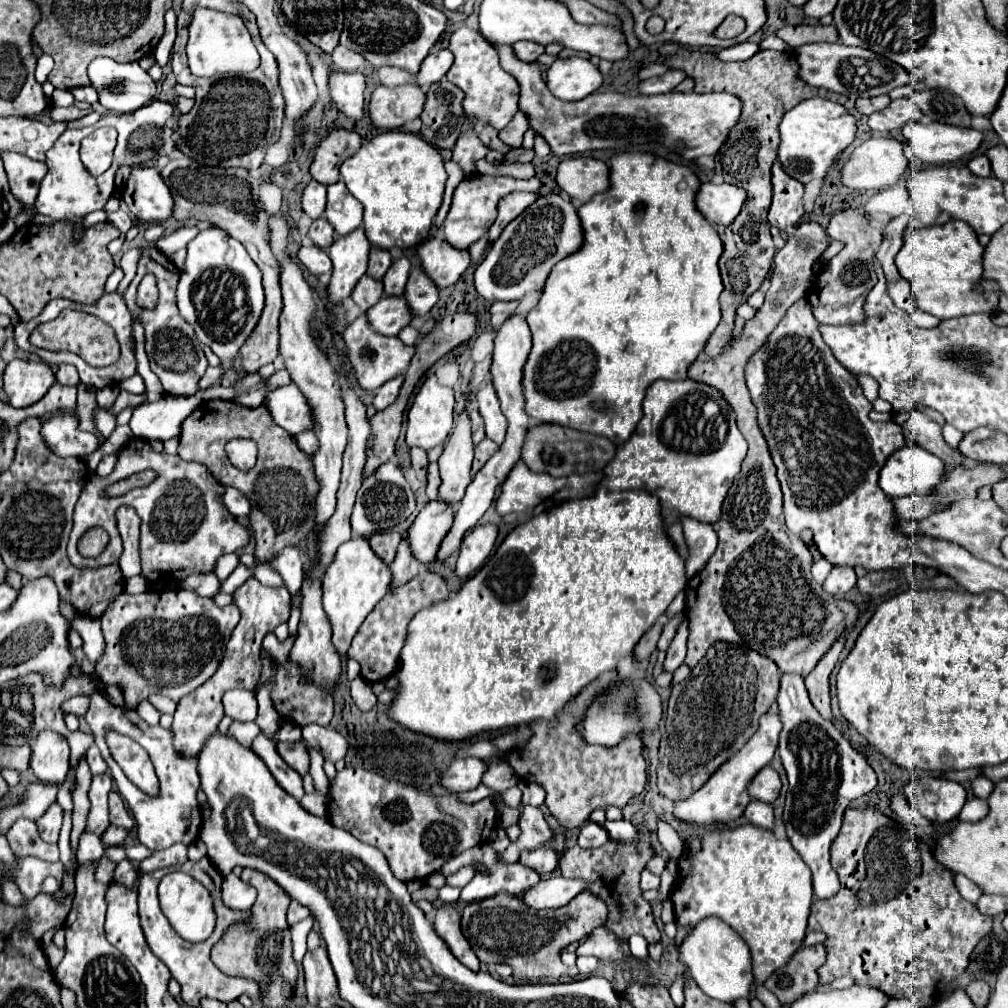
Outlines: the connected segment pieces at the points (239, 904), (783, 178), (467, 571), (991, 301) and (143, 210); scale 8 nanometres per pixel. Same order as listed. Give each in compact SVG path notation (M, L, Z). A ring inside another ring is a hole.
M229 873L223 879L223 889L221 889L221 899L227 907L231 907L233 911L249 911L257 899L257 891L243 883L237 875Z
M779 161L773 163L773 205L769 209L769 223L781 231L793 227L803 215L803 183L791 179Z
M479 525L475 527L461 543L459 559L457 559L457 577L471 577L483 561L489 557L493 545L497 539L497 527L495 525Z
M963 221L925 227L925 229L907 228L905 243L895 257L899 273L911 285L911 295L913 295L917 307L925 313L939 317L939 319L967 317L967 315L975 315L975 313L993 313L997 309L999 291L995 291L995 283L987 283L987 279L983 279L983 263L981 261L983 261L983 247L977 241L977 233L971 231L971 225L963 223ZM975 285L981 285L983 291L975 291Z
M159 159L158 165L132 165L131 177L123 189L123 201L135 215L135 225L127 232L126 241L131 241L139 232L139 227L147 221L167 221L173 217L173 195L163 183L160 170L166 161Z

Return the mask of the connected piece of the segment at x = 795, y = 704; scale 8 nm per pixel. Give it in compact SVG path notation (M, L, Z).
M781 675L777 705L779 719L783 723L779 733L779 753L789 779L783 811L787 839L813 873L815 897L833 897L839 891L839 879L829 863L829 847L839 833L847 805L853 799L871 793L877 785L877 775L867 759L863 759L863 755L859 755L841 735L841 731L815 711L801 675Z

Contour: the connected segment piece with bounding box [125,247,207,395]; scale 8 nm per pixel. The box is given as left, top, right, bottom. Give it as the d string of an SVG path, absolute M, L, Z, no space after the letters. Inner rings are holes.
M145 247L143 255L139 259L139 267L137 267L137 275L131 281L127 293L125 293L125 301L131 309L133 315L141 317L143 327L145 327L145 337L147 337L147 357L151 363L151 371L159 377L163 389L167 395L195 395L199 389L199 379L203 377L205 369L207 369L207 359L203 355L201 343L193 331L193 327L179 315L177 309L177 301L175 301L175 289L177 289L177 281L179 281L179 269L157 249L157 247ZM153 273L157 277L157 287L159 287L159 301L153 309L139 309L135 301L135 293L139 287L139 281L147 275Z

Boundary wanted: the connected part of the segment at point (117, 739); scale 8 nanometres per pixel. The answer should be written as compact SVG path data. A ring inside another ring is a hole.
M107 733L107 745L123 769L123 773L143 791L149 795L159 793L159 779L155 775L155 767L149 755L141 746L127 736L119 733Z

